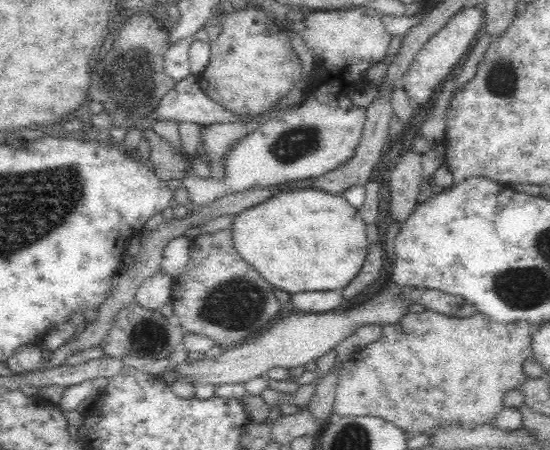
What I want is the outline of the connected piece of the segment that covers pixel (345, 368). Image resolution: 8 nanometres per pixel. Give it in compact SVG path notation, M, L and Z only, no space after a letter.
M429 309L409 312L399 322L382 325L379 339L357 350L340 368L335 417L376 416L415 434L429 434L451 424L473 428L492 422L503 410L505 392L519 389L527 380L522 364L531 357L532 328L527 321L500 323L482 312L463 318Z

